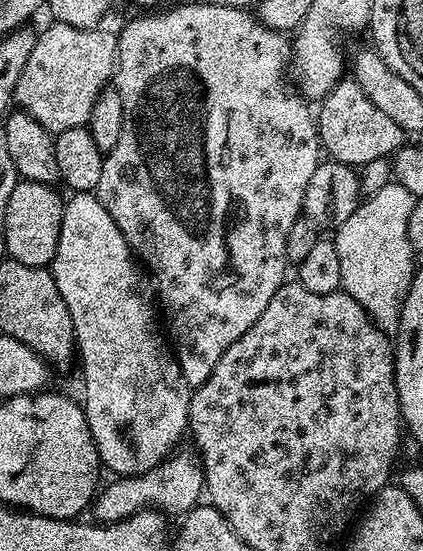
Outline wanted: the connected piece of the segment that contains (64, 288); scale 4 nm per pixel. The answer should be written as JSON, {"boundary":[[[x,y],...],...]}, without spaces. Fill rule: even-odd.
{"boundary":[[[94,192],[75,193],[66,198],[61,235],[49,268],[61,299],[65,299],[65,307],[69,307],[69,319],[73,319],[77,357],[80,362],[83,360],[81,404],[102,468],[112,469],[119,477],[139,476],[157,468],[172,455],[183,433],[185,437],[188,432],[192,390],[181,375],[179,362],[161,328],[156,294],[127,246],[125,235],[113,223],[113,215],[105,211]]]}

